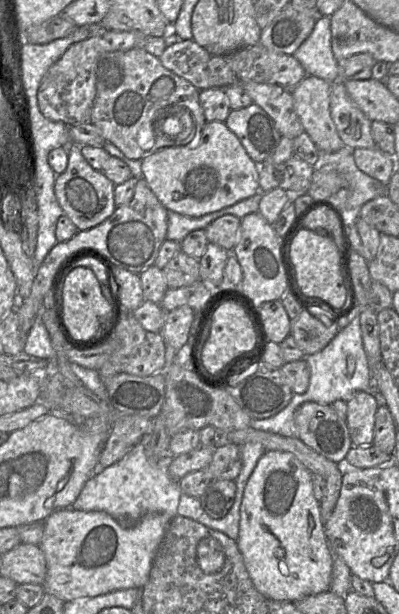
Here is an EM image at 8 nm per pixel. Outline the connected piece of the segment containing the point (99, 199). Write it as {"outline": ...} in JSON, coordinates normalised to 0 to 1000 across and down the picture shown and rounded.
{"outline":[[[188,233],[168,238],[170,269],[158,282],[140,283],[135,311],[163,350],[175,355],[195,375],[221,375],[261,362],[291,340],[288,300],[253,279],[228,272],[203,249],[203,238],[208,236]]]}

